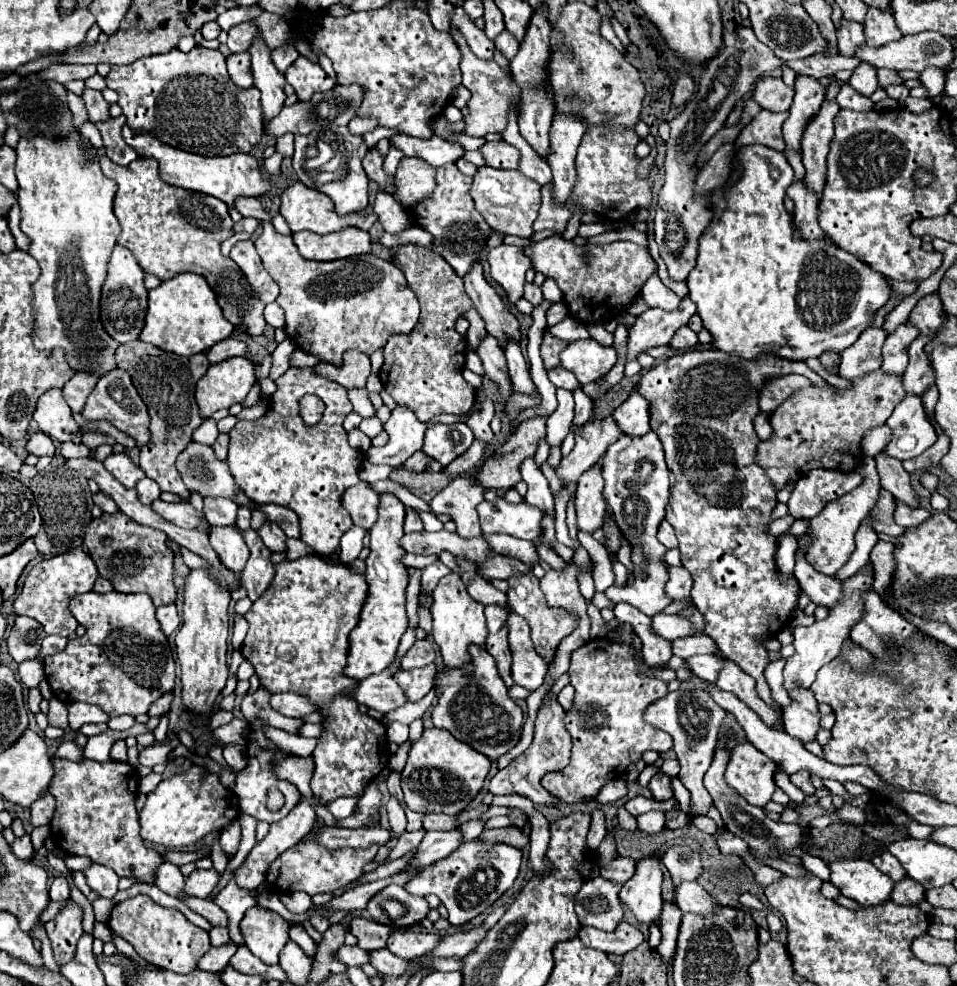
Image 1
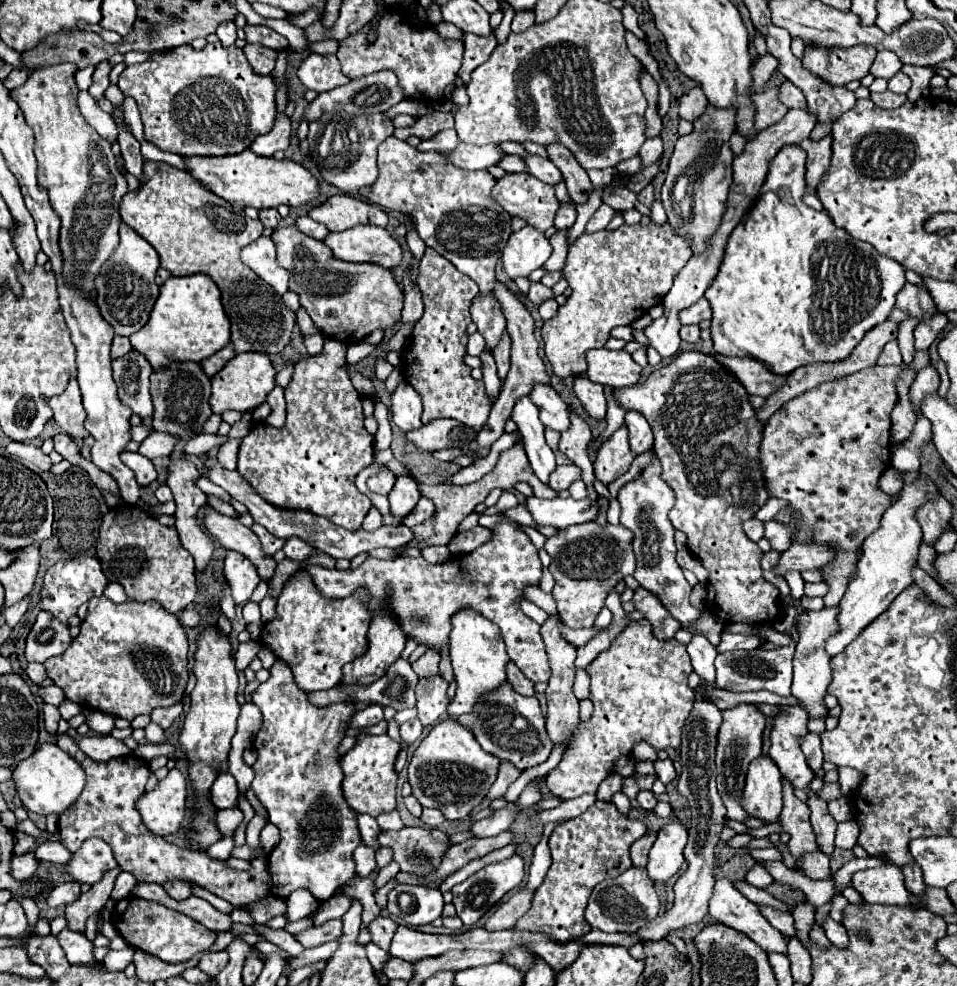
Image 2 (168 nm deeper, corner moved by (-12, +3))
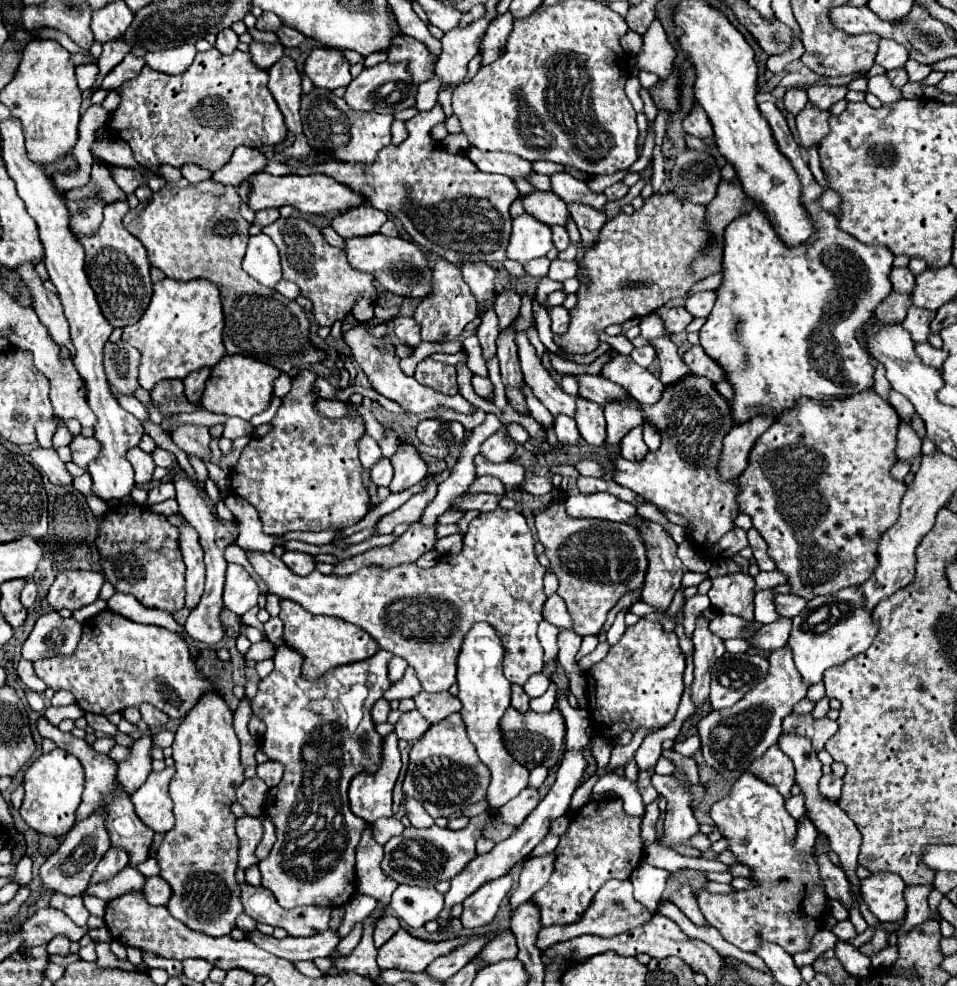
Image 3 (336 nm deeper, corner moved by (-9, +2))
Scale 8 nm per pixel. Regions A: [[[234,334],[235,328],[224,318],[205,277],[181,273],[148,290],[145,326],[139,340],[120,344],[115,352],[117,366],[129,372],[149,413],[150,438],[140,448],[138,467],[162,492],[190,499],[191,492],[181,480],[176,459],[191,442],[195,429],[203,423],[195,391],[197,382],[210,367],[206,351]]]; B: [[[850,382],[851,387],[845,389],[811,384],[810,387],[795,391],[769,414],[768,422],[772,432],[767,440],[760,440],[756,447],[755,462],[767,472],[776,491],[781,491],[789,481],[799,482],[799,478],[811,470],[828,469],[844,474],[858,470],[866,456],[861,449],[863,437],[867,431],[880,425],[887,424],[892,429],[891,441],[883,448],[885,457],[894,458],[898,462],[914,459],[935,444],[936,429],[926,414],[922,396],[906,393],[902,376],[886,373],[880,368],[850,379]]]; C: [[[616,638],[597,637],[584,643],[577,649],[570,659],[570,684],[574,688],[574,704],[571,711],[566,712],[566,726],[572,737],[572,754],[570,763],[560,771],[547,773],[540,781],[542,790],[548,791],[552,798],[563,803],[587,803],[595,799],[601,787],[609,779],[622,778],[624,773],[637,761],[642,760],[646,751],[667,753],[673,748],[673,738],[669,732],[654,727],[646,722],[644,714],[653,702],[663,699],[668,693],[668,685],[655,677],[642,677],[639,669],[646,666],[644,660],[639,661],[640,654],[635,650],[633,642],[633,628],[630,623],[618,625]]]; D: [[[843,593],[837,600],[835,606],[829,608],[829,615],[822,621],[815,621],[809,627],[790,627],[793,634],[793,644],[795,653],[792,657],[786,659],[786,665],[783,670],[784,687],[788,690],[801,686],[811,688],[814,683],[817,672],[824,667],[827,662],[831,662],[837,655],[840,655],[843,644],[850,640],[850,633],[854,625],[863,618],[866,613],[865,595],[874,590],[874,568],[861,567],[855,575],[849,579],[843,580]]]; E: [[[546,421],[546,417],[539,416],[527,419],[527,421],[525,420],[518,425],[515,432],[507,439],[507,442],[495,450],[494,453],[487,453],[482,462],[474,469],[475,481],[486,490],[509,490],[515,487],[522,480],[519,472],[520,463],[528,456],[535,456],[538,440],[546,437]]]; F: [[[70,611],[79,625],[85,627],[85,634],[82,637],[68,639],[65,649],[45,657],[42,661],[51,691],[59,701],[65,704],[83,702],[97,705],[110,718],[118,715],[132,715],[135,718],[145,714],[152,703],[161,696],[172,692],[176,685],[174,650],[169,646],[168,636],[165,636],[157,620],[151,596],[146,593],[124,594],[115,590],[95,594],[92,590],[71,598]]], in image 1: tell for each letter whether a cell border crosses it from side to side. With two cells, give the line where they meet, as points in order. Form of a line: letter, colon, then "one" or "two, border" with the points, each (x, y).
A: two, border (139, 340), (174, 354), (205, 354)
B: two, border (906, 393), (896, 404), (892, 413), (886, 419), (886, 423)
C: one
D: one
E: one
F: one

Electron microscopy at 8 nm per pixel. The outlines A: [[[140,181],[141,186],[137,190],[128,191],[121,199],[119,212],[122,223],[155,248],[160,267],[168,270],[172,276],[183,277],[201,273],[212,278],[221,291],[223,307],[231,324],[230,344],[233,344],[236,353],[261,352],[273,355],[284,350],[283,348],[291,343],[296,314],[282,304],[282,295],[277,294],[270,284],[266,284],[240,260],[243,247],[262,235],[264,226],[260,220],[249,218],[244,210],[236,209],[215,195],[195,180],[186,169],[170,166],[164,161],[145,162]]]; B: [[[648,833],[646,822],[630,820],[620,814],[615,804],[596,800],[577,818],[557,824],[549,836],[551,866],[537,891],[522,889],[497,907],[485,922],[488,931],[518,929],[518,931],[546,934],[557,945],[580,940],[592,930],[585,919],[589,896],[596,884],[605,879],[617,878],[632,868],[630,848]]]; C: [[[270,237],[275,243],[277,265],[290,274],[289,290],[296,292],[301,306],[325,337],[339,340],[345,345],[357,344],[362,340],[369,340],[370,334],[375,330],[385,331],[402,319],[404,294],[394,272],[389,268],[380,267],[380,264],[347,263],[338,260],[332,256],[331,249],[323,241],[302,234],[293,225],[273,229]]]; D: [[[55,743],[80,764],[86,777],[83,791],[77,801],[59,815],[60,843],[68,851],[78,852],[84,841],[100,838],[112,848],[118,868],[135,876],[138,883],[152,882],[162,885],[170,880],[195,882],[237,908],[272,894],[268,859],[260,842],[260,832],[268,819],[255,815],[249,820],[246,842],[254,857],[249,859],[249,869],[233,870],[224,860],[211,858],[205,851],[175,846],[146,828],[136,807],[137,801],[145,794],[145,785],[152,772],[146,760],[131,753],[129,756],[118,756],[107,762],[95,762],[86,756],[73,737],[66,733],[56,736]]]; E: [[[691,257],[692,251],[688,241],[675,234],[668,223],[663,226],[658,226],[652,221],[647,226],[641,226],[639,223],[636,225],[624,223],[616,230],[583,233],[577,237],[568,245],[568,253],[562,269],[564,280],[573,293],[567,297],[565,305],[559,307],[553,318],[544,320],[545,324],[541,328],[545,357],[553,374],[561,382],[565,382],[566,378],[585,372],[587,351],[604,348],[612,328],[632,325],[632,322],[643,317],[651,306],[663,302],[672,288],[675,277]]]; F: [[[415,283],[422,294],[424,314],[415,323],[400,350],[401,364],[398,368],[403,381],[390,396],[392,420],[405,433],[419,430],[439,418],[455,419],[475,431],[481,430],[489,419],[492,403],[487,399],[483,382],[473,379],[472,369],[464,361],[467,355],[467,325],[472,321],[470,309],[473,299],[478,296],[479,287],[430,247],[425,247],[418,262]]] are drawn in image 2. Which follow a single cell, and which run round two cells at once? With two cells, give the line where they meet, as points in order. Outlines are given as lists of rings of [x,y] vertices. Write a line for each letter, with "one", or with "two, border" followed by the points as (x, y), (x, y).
A: one
B: two, border (534, 893), (530, 906), (512, 927)
C: one
D: one
E: one
F: two, border (403, 381), (408, 383), (420, 397), (422, 405), (420, 420), (423, 424)

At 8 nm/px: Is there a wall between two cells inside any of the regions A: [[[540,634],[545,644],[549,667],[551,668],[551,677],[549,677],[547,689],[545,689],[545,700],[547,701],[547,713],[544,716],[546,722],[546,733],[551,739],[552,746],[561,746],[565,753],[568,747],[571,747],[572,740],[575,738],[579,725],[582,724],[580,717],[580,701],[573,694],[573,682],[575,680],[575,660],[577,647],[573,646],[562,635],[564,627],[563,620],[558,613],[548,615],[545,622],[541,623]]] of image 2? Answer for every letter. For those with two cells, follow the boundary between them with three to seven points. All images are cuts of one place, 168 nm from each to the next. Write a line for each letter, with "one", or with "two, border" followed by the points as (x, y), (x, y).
A: one

